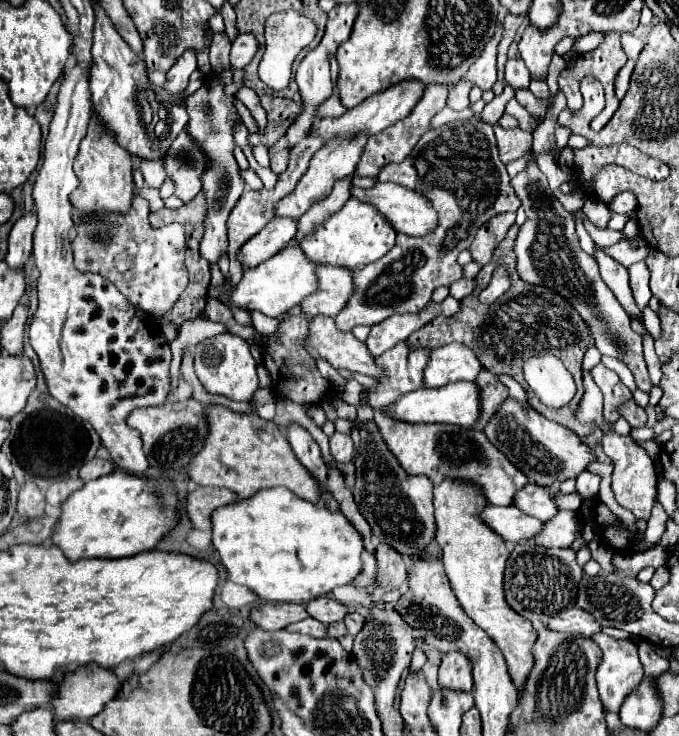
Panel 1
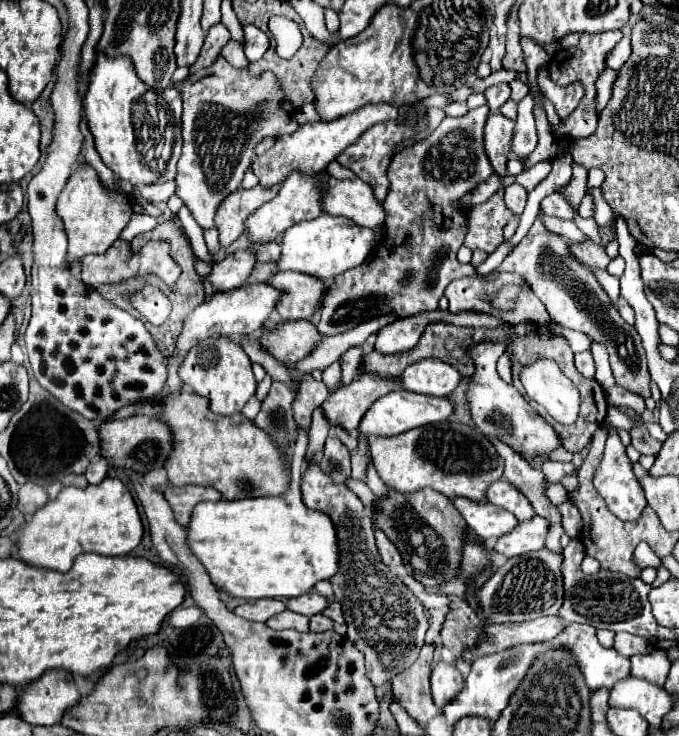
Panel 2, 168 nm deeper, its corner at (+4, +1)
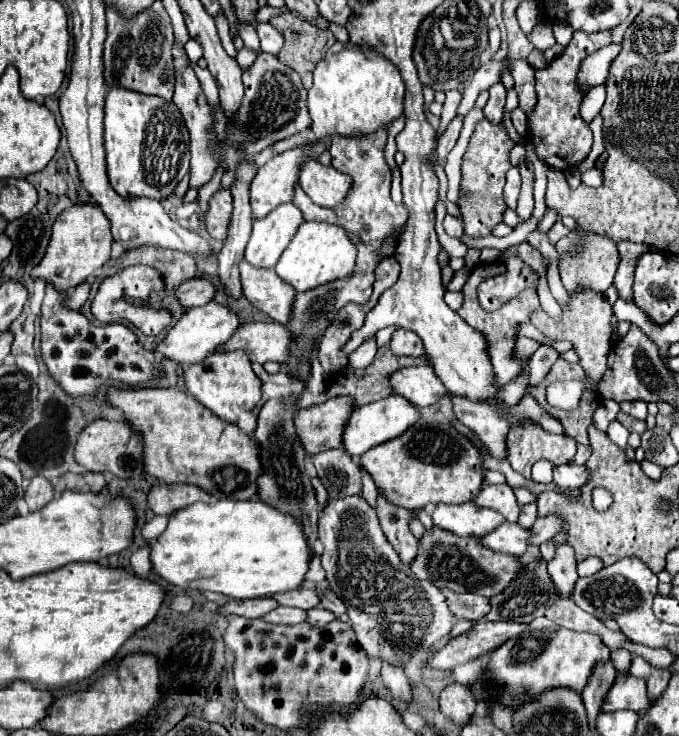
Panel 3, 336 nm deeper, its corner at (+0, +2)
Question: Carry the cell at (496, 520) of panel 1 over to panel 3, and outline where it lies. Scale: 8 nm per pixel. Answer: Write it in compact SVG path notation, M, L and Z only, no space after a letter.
M438 503L432 513L434 525L454 533L456 537L482 537L496 529L500 521L504 521L498 513L490 509L480 509L472 503Z

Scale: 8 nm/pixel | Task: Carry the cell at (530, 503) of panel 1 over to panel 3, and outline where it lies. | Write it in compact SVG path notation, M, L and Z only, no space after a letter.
M506 483L504 485L484 485L472 501L478 507L498 511L506 521L516 521L520 513L520 505L514 497L514 491Z

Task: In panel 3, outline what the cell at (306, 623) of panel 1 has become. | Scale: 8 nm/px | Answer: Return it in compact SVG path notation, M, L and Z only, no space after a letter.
M276 607L276 609L272 609L270 613L266 613L262 619L264 619L264 621L270 621L270 623L290 625L290 623L306 621L306 611L296 609L296 607Z

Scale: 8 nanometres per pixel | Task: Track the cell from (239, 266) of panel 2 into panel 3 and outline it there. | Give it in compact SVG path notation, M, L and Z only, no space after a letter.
M188 279L176 287L174 297L180 301L180 305L184 309L192 309L192 307L200 307L200 305L212 301L214 291L216 289L206 279Z

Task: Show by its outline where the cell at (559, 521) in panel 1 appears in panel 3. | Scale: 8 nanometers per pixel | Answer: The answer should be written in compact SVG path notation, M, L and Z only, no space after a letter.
M504 521L494 531L490 531L484 537L480 537L480 543L490 551L520 557L528 549L528 537L530 537L528 529L522 529L518 523Z

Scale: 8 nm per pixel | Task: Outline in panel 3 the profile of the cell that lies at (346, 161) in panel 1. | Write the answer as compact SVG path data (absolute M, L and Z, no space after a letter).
M292 203L276 207L268 217L256 219L252 227L252 237L246 245L244 259L258 269L272 269L288 241L294 237L298 225L304 223L300 209Z

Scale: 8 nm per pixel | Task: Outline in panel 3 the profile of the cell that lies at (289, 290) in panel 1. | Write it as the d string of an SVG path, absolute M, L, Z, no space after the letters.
M210 301L202 307L188 309L180 317L180 321L168 331L164 341L158 343L154 353L158 353L164 359L172 359L180 365L194 365L194 363L200 363L204 357L208 357L210 353L214 353L216 345L222 345L224 341L228 341L228 337L232 337L232 333L236 329L238 329L238 315L232 313L224 305L218 305L218 303Z

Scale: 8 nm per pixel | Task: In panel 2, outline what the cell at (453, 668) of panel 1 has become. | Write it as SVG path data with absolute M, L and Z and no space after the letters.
M438 662L436 668L432 670L430 676L430 684L432 684L432 698L434 704L438 708L442 708L444 704L448 704L464 686L464 678L460 674L460 670L456 668L456 664L452 662Z

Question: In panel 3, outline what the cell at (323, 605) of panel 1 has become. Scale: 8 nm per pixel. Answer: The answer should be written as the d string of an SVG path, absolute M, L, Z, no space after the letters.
M294 589L294 591L286 591L286 593L276 593L274 599L278 601L278 605L300 607L304 611L308 611L320 603L320 595L312 589Z

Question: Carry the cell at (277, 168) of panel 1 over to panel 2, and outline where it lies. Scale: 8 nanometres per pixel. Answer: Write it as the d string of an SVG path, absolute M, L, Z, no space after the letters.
M382 102L382 104L366 104L366 106L358 108L356 112L336 118L332 122L324 122L324 120L306 122L306 124L298 126L298 130L294 134L276 138L274 146L252 162L252 172L258 176L262 186L274 186L274 184L282 182L284 178L288 178L290 172L294 172L294 170L300 170L304 174L320 172L332 160L336 160L336 156L342 154L348 146L358 142L360 134L364 134L370 126L384 122L384 120L396 120L396 118L398 118L398 106Z

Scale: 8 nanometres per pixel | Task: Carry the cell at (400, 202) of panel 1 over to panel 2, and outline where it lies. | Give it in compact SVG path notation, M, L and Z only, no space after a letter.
M330 178L324 196L324 212L346 214L356 224L372 230L386 224L384 204L374 196L374 190L360 178L356 180Z

